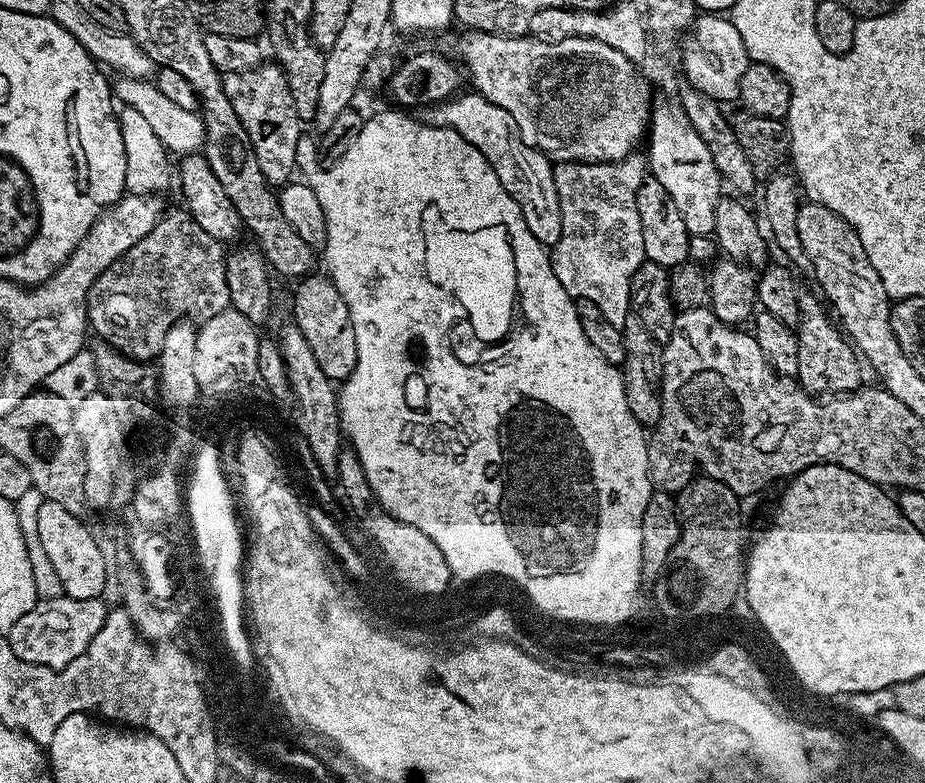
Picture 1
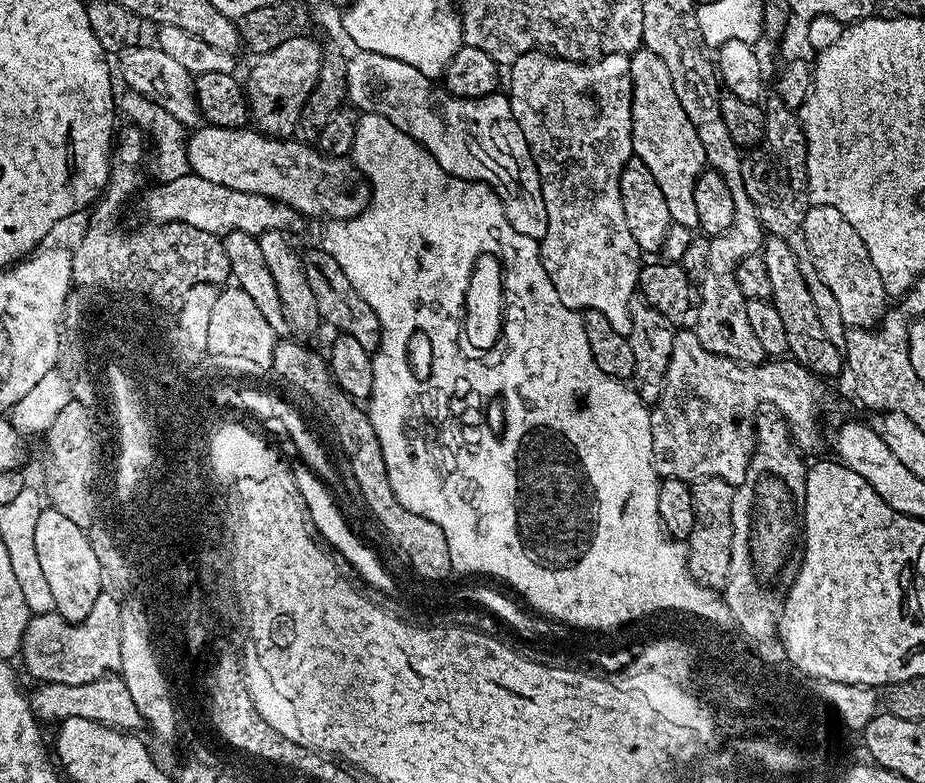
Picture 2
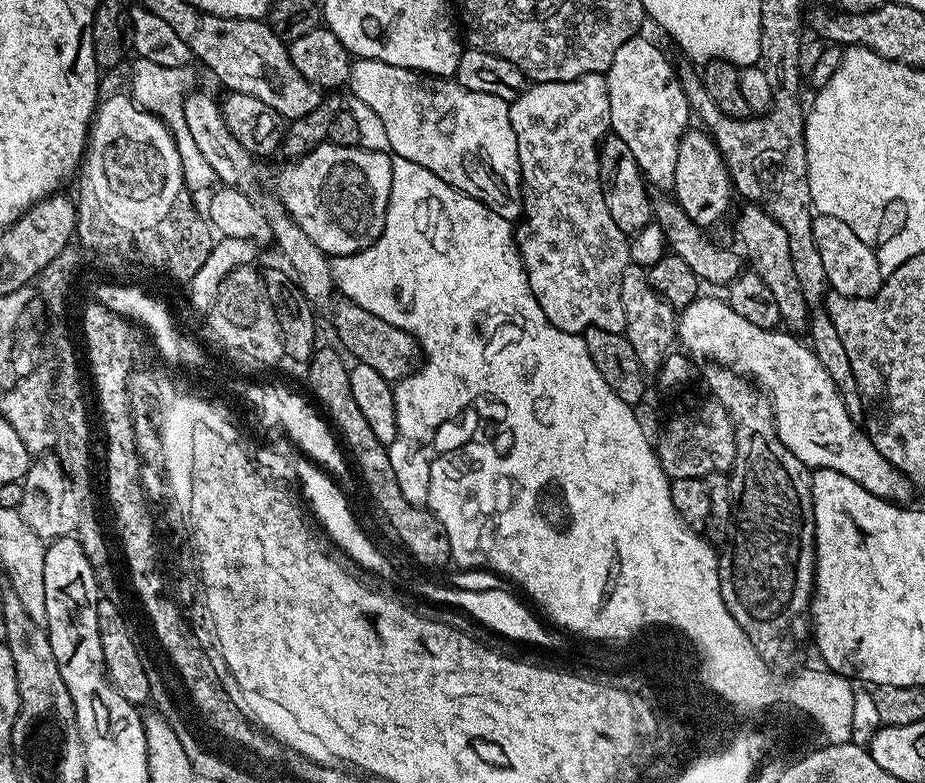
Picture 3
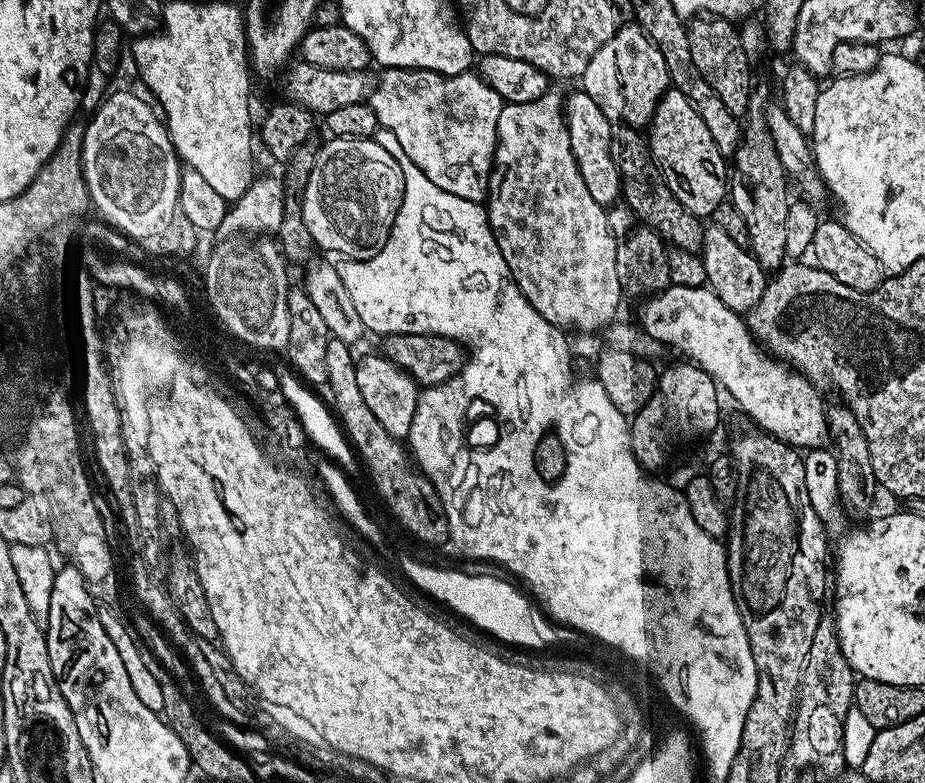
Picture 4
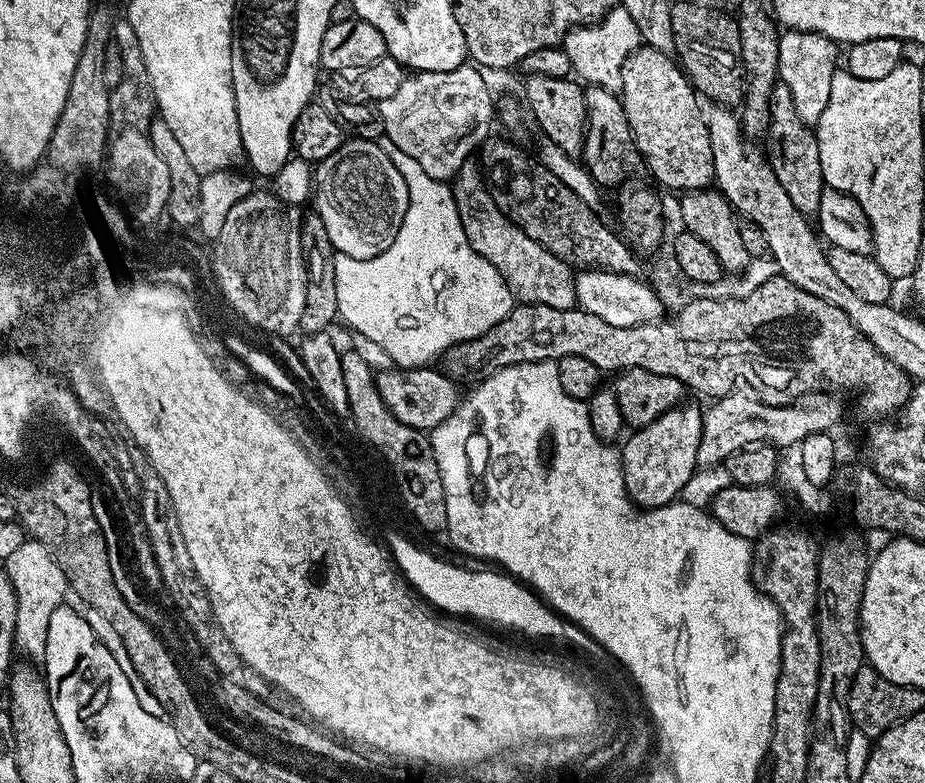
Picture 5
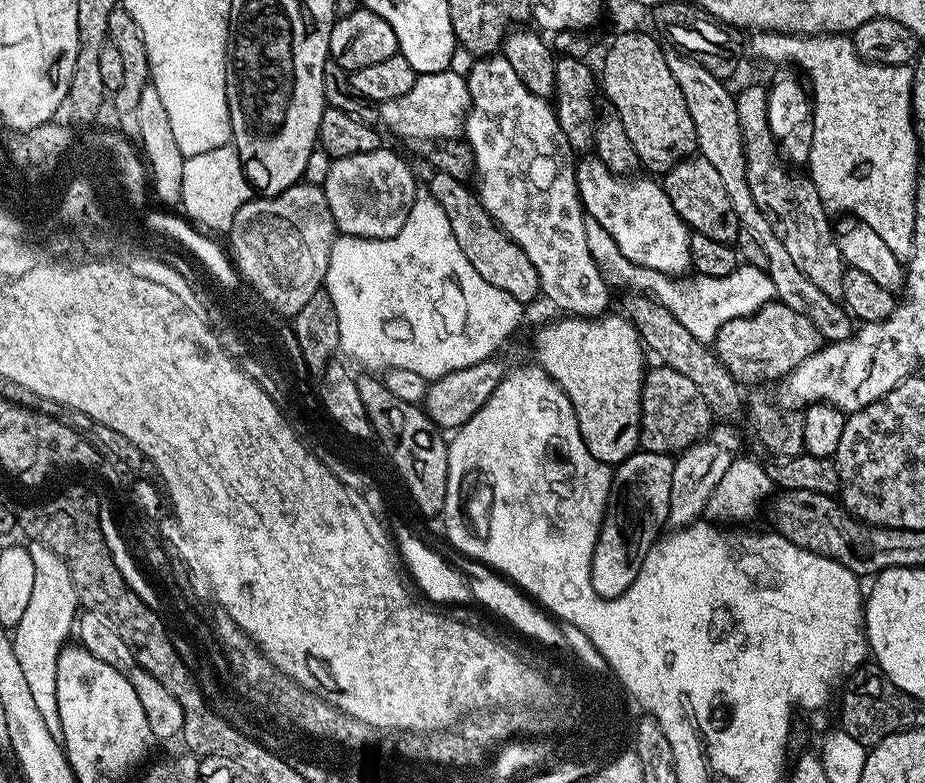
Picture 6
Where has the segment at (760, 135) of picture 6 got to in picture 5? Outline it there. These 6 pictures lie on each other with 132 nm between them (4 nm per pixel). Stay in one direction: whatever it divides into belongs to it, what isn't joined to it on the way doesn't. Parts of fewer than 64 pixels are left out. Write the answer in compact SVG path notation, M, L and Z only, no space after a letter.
M777 83L776 89L772 92L767 140L766 160L771 164L772 172L778 178L782 190L786 190L790 202L794 202L794 206L800 213L809 218L815 217L818 202L826 187L822 174L822 162L818 154L818 138L815 131L804 124L802 118L798 118L798 110L794 110L794 98L790 98L790 90L782 83Z

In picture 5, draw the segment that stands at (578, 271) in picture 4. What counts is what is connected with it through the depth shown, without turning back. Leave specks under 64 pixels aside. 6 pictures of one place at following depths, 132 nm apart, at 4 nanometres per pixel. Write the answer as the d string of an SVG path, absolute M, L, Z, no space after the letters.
M469 158L460 167L450 187L468 245L482 254L482 258L486 258L486 262L490 262L498 274L502 274L506 286L512 292L513 301L555 308L577 307L576 281L574 272L571 272L573 269L561 257L534 242L534 238L527 236L518 226L514 226L514 222L506 219L504 209L494 202L485 173L475 159Z

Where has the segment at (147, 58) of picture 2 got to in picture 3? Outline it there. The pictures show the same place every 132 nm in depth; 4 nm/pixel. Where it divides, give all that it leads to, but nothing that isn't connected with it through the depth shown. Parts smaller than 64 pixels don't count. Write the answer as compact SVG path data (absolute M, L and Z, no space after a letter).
M193 90L184 97L184 113L186 114L186 126L190 126L190 134L194 134L194 142L198 145L198 150L202 150L206 162L210 162L210 166L213 167L217 181L221 185L236 188L239 192L255 198L256 204L262 210L266 222L272 230L274 244L280 247L281 254L288 259L289 266L287 265L287 267L294 277L295 284L304 291L306 298L313 306L320 310L323 310L324 307L327 309L334 300L330 257L318 246L314 246L314 242L310 242L310 238L306 238L306 230L302 230L302 226L298 226L298 222L294 222L294 218L288 213L286 206L282 206L282 202L277 200L275 195L258 195L260 188L256 185L257 157L248 152L246 146L242 146L242 142L238 142L238 138L234 138L234 134L230 134L230 126L226 126L226 122L222 118L219 103L215 99L212 101L206 93Z

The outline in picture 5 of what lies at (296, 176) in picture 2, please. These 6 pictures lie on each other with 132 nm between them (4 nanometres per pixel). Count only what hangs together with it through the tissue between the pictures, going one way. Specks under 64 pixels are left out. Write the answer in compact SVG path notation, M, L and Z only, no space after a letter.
M345 139L343 146L334 150L330 158L319 161L314 168L314 211L321 216L322 223L329 234L329 240L336 252L346 254L350 258L369 260L398 238L398 230L406 218L408 209L408 191L402 174L398 174L398 166L390 162L387 154L380 149L375 140Z

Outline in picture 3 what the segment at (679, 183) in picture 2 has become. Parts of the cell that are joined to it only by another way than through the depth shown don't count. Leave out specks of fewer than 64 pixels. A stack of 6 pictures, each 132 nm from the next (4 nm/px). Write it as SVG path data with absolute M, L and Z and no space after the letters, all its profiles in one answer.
M637 34L622 42L618 54L614 54L614 62L610 62L606 79L611 131L630 146L630 154L634 154L645 180L653 189L671 189L678 146L690 128L688 99L680 85L677 69L674 64L672 68L667 54L654 41Z

